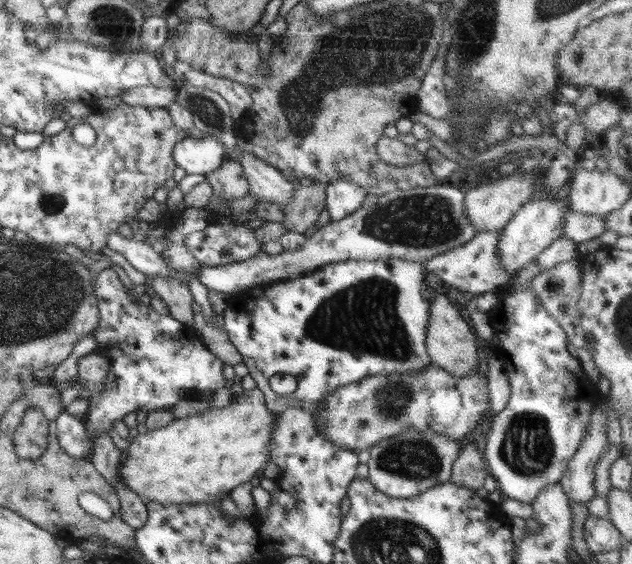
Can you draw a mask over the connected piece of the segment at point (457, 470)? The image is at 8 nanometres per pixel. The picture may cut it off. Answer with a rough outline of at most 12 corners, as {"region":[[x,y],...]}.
{"region":[[469,438],[454,462],[450,481],[477,491],[489,470]]}

